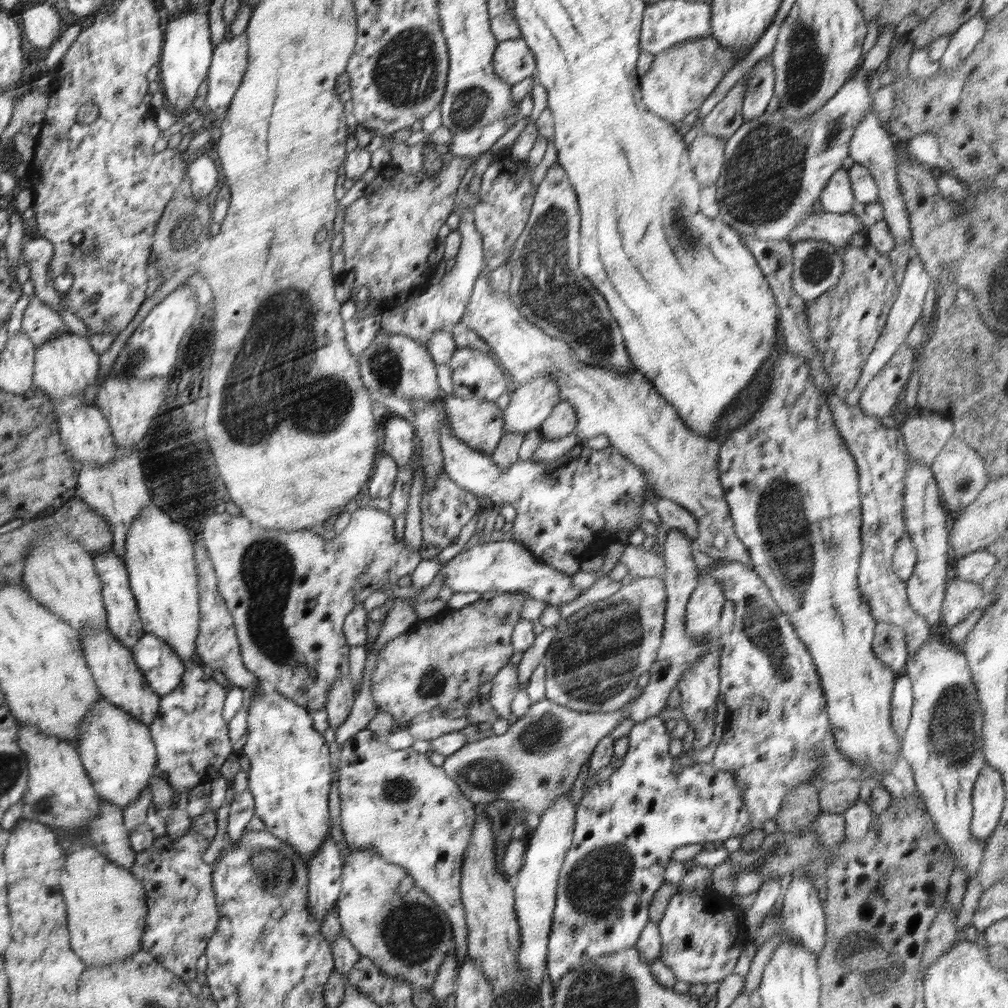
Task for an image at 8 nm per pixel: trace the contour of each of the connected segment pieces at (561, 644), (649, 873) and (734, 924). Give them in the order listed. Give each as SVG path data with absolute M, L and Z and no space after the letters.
M638 577L633 578L632 584L621 586L620 590L608 599L604 599L594 604L584 606L576 613L572 613L567 617L556 631L554 639L551 640L550 647L547 649L546 656L542 664L545 666L545 698L554 700L556 704L562 705L578 712L598 713L614 711L630 702L635 696L637 688L637 680L644 672L648 672L652 664L656 661L656 652L661 646L661 638L665 625L665 610L666 610L666 584L663 577Z
M658 716L650 717L643 720L641 723L635 723L628 736L630 750L624 756L620 767L615 769L612 775L606 781L597 781L598 786L592 786L587 790L584 798L578 808L576 808L575 827L573 832L573 841L571 847L566 853L564 864L560 869L558 877L558 886L556 892L555 909L553 912L552 928L548 941L548 954L546 959L546 967L551 984L554 987L558 985L560 977L566 975L566 971L584 965L590 959L598 959L600 955L623 951L634 947L638 942L638 938L642 934L642 930L649 921L649 906L658 887L664 884L664 869L668 862L672 860L672 851L676 847L681 847L686 844L702 844L706 847L711 847L714 842L724 842L728 838L734 836L743 836L746 832L752 829L752 821L750 821L750 811L746 807L746 803L742 802L742 787L736 787L734 781L734 773L732 771L722 771L715 769L710 763L697 762L693 766L680 768L676 763L676 758L668 752L668 745L671 740L671 735L666 731L665 722Z
M680 890L668 903L662 919L658 922L661 938L661 959L670 967L674 978L690 984L720 982L734 971L736 958L730 956L730 948L742 928L738 926L740 914L726 907L702 900L702 895L694 895Z

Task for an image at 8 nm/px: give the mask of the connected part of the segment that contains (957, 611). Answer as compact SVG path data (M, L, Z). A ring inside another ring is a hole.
M960 578L948 580L942 604L940 629L947 634L950 628L966 619L976 607L983 605L984 600L980 584Z

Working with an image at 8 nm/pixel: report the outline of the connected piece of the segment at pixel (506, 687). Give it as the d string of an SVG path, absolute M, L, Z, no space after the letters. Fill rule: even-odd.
M511 664L502 667L491 683L490 704L492 704L494 712L498 712L501 718L506 719L511 713L510 702L520 687L517 680L517 668Z

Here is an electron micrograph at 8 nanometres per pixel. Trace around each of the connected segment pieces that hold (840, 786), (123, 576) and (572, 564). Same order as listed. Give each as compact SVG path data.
M844 779L834 783L826 783L819 790L819 806L821 811L841 814L859 800L862 781Z
M113 550L92 558L96 562L96 572L102 581L105 609L108 613L107 627L127 648L133 649L146 632L140 620L141 615L140 609L137 607L137 597L134 596L132 586L129 584L128 566L123 558L119 557Z
M441 401L438 407L441 409L440 423L442 424L440 448L442 448L446 475L459 487L475 493L478 497L486 496L491 502L491 508L500 509L506 504L512 504L516 510L514 527L511 530L514 533L513 541L522 545L534 556L534 559L550 566L553 570L570 576L579 572L580 565L586 561L582 554L594 542L594 536L604 528L606 528L606 534L613 535L613 532L623 532L630 538L630 534L639 528L638 522L643 518L641 509L644 500L650 496L660 498L654 492L654 485L648 483L644 471L638 465L630 463L630 459L626 459L612 444L602 450L590 450L588 445L580 446L580 448L576 446L572 450L576 452L580 450L580 454L576 454L574 460L566 464L554 464L553 460L542 460L535 456L527 460L519 458L516 462L510 463L510 467L498 467L491 455L468 446L462 439L456 437L446 419L448 418L446 407L443 407Z

